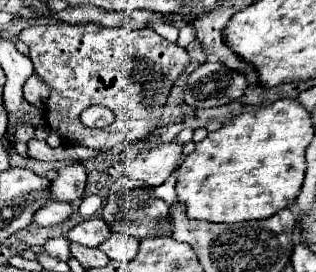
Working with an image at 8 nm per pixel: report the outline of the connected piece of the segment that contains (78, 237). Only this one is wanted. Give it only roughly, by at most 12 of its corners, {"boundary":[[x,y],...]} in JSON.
{"boundary":[[100,217],[70,229],[68,239],[98,247],[112,233]]}

